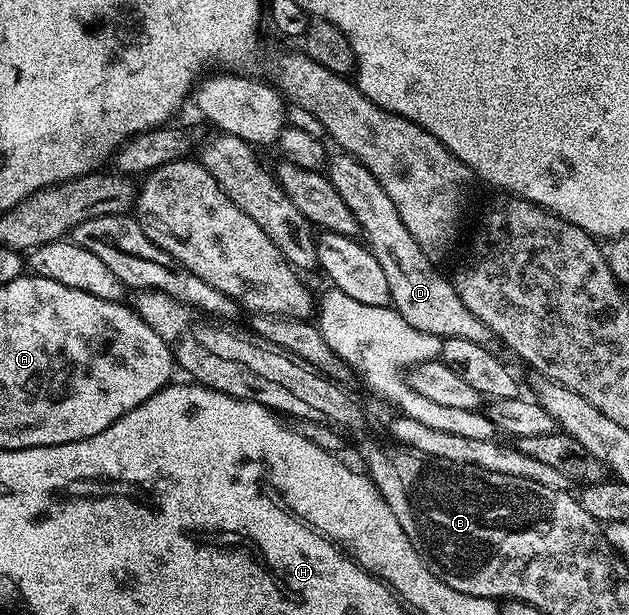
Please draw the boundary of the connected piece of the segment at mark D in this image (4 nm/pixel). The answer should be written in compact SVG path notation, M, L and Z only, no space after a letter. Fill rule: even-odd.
M339 150L328 159L325 174L329 182L333 182L333 190L341 194L345 206L353 210L361 229L362 239L371 253L381 262L381 270L385 270L385 279L389 282L390 306L395 308L409 322L410 326L429 335L440 338L469 338L469 342L477 342L489 349L496 347L497 341L493 330L481 322L461 302L454 283L438 272L436 265L423 252L423 247L405 230L405 222L401 222L401 214L397 214L397 206L393 206L389 194L381 190L381 182L365 170L365 166L357 158Z

